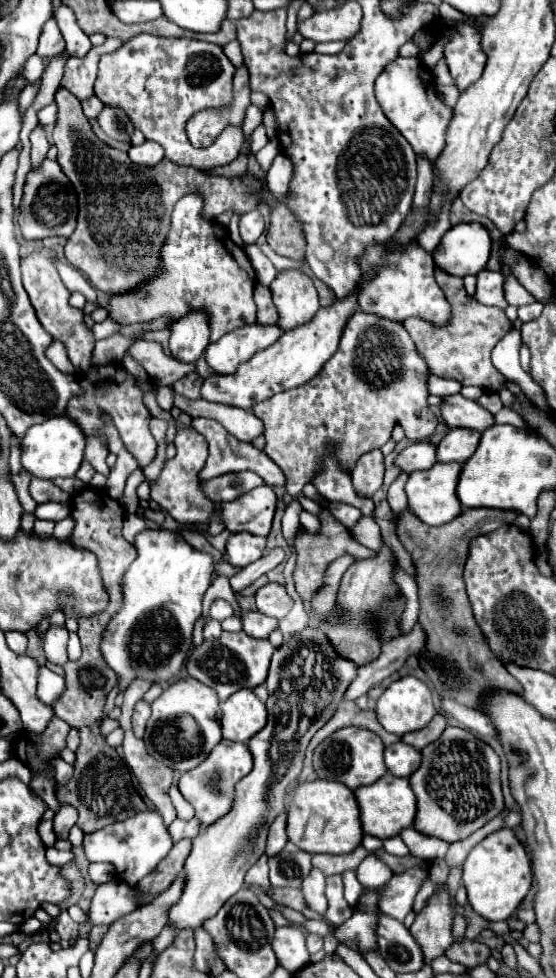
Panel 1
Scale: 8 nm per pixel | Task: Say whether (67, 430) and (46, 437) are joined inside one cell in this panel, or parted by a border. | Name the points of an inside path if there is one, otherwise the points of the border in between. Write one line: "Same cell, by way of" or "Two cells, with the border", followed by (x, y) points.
Same cell, by way of (57, 432)

